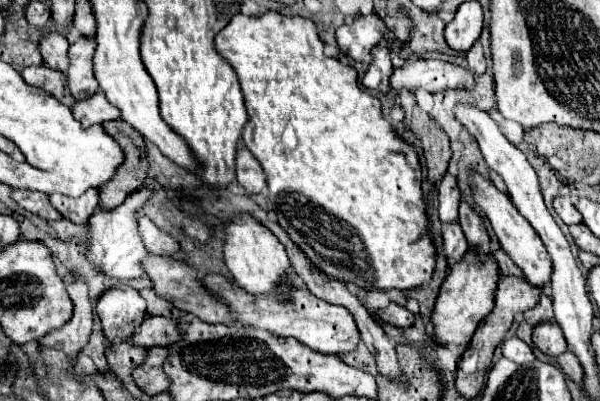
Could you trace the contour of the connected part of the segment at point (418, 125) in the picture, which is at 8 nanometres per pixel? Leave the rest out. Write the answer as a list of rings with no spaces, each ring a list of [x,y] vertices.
[[[403,91],[399,99],[401,99],[401,109],[405,111],[405,125],[421,141],[429,183],[437,183],[447,173],[447,167],[449,167],[449,159],[451,159],[449,137],[441,131],[437,123],[429,119],[429,115],[425,115],[417,107],[415,95],[411,95],[409,91]]]

